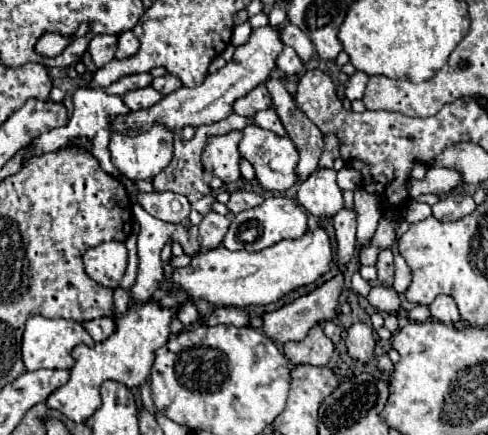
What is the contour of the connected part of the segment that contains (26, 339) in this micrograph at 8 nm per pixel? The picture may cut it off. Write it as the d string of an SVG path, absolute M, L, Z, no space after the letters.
M31 316L25 324L25 332L23 332L23 346L21 346L21 354L23 354L23 364L27 370L39 370L39 368L57 368L57 370L69 370L73 368L75 360L71 358L71 350L79 344L87 344L93 346L93 338L85 332L83 322L71 322L71 320L51 320L51 318L43 318L43 316Z

